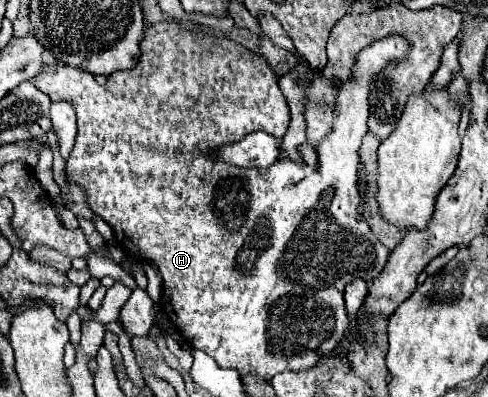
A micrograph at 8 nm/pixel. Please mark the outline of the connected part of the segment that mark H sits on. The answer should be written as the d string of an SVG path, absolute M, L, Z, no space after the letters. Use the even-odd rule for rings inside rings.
M159 22L159 24L147 26L145 36L143 36L139 46L141 46L141 56L139 56L137 66L133 70L113 72L105 86L99 86L89 72L83 72L83 70L71 68L71 66L63 66L63 64L49 64L49 62L45 62L41 68L41 74L37 74L37 78L31 80L41 92L45 92L49 96L52 103L65 100L77 112L77 128L79 130L77 130L73 152L67 160L67 178L85 192L87 206L93 210L93 214L101 216L113 228L117 242L123 246L123 250L127 254L131 254L139 260L153 260L159 266L161 276L163 276L163 294L161 294L161 302L159 302L161 312L181 332L181 336L187 338L187 342L193 348L207 352L211 358L215 358L215 362L221 368L235 368L239 374L257 372L265 380L271 380L275 374L285 372L285 370L297 372L297 370L309 370L309 368L317 366L317 362L325 354L333 352L341 344L341 340L345 338L345 334L349 330L349 318L347 318L347 310L345 310L345 302L343 302L345 284L353 282L357 278L363 278L363 280L377 278L381 274L381 270L385 268L385 262L391 254L389 248L385 248L379 240L369 238L369 234L373 234L373 232L369 230L369 226L365 224L365 220L357 212L357 206L359 206L359 190L357 190L359 156L357 156L357 150L361 146L361 138L367 134L367 116L369 116L369 102L367 100L369 100L371 82L391 62L405 60L405 56L409 54L411 42L399 34L393 34L393 36L387 36L387 38L373 42L371 46L363 48L357 54L355 66L351 70L353 72L351 80L343 82L341 88L337 90L333 134L329 134L327 138L323 138L317 144L319 170L311 168L305 162L295 163L287 158L280 158L271 168L267 168L267 172L241 170L241 168L229 166L225 162L213 162L209 158L209 152L215 146L237 142L237 140L247 136L249 132L263 130L263 132L271 132L273 136L283 136L283 130L287 130L289 108L287 108L285 96L279 90L277 76L271 72L271 68L267 66L263 56L249 52L247 48L235 44L229 38L211 38L209 40L209 36L201 36L201 34L193 36L193 32L181 28L177 22Z

